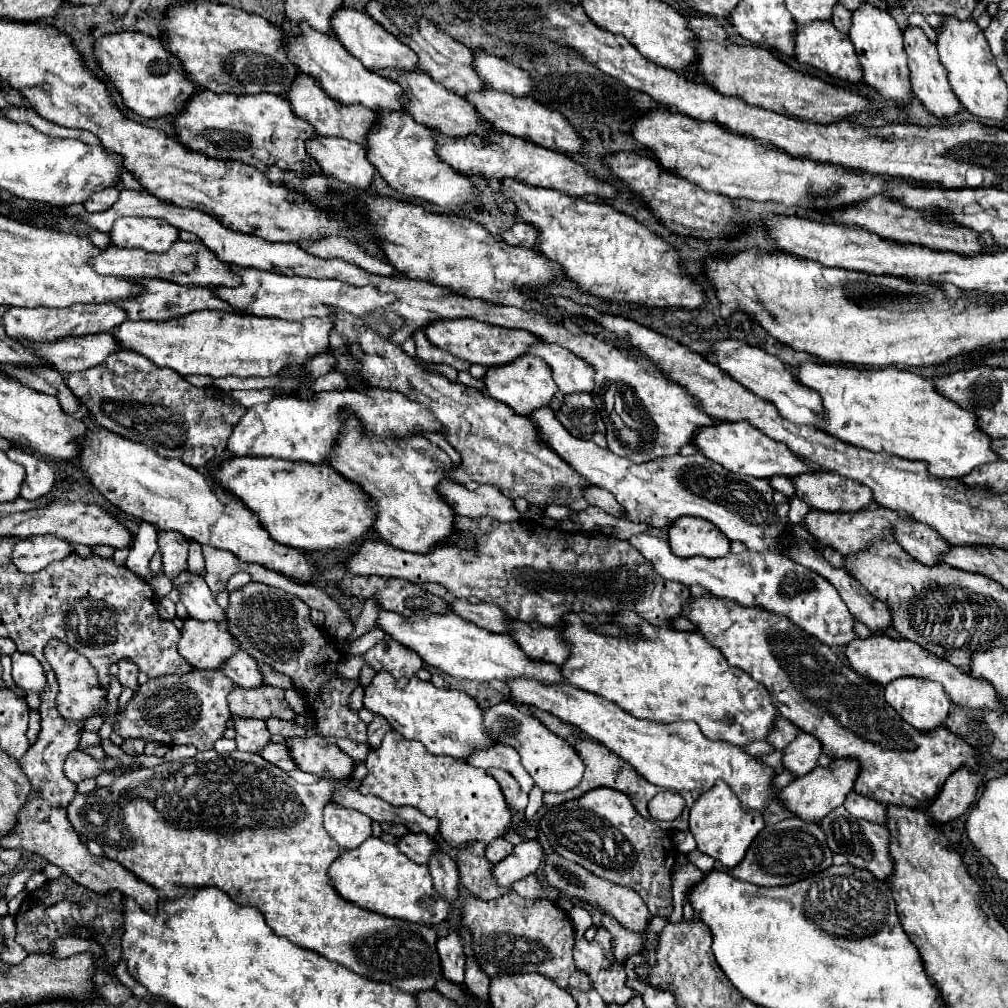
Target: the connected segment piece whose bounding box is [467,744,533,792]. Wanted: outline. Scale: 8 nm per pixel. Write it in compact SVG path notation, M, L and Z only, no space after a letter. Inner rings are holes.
M495 744L495 746L475 750L475 752L469 754L467 764L475 766L475 768L483 768L483 770L503 768L503 770L511 772L517 778L517 782L521 784L521 790L529 792L533 788L533 778L529 778L529 774L525 774L525 768L521 766L519 754L509 746Z

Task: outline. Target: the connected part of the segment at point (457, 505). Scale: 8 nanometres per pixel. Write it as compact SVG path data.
M441 480L437 484L437 494L451 504L457 516L481 518L491 516L499 522L515 522L519 520L519 512L513 506L513 500L501 494L495 486L481 486L477 490L465 490L465 486L457 486L455 482Z

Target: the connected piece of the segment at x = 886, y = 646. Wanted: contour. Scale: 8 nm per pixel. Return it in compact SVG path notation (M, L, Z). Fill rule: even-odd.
M871 634L869 638L855 638L853 642L847 644L845 656L847 656L851 670L883 686L901 676L919 676L919 678L929 678L929 680L943 684L945 692L955 704L967 702L967 706L973 706L973 708L993 706L993 710L1003 710L1001 702L997 700L997 692L993 690L993 686L989 686L989 682L977 682L977 678L969 678L967 672L957 670L953 664L937 658L935 654L929 654L927 650L923 650L921 646L913 642L905 642L905 638L889 638L885 634L883 636Z

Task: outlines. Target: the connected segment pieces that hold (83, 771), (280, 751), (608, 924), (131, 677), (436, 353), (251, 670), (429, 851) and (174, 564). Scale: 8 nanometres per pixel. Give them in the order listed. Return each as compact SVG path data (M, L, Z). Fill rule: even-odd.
M73 750L66 758L64 763L64 774L75 784L79 784L85 778L97 778L103 772L111 772L111 774L123 774L127 770L135 770L141 768L139 762L131 762L131 764L121 764L115 758L105 756L105 762L97 762L95 758L91 758L89 754L81 752L81 750Z
M269 744L269 746L261 752L261 756L263 756L265 760L269 760L271 764L275 764L277 768L285 770L285 772L297 770L297 764L293 762L291 752L289 752L289 748L287 748L285 744Z
M603 916L603 928L607 928L609 934L611 934L613 954L615 954L615 960L619 964L623 964L629 956L641 952L641 948L643 948L643 936L633 934L629 930L625 930L623 926L617 926L617 922L613 922L611 918L605 918L605 916Z
M125 660L125 662L117 662L119 664L119 682L121 682L121 686L123 688L131 688L133 692L139 688L139 682L137 682L137 674L139 674L139 670L137 670L137 666L133 666L133 662L129 662L129 660Z
M421 330L415 332L415 344L417 344L417 358L421 358L427 364L447 364L447 366L453 366L457 370L463 370L465 366L469 366L467 362L453 358L449 352L437 350L435 346L429 346L429 340L425 338L425 334Z
M243 650L229 658L229 662L225 662L221 672L225 672L239 688L261 688L265 684L257 662Z
M409 832L407 836L401 836L401 842L397 844L401 848L401 852L411 858L417 864L429 864L431 856L439 850L435 840L427 834L413 834Z
M177 532L159 534L159 550L163 554L163 574L173 580L187 570L187 552L189 542Z

